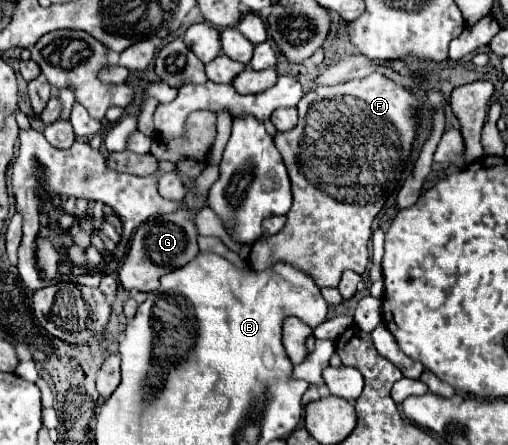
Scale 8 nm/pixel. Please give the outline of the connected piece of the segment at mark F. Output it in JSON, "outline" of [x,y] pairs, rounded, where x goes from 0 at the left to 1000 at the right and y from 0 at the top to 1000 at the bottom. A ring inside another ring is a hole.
{"outline":[[[742,160],[719,178],[699,178],[659,196],[620,196],[600,209],[585,236],[585,285],[569,299],[541,303],[541,330],[549,335],[573,402],[577,465],[565,479],[561,510],[545,528],[514,533],[498,546],[490,569],[494,604],[522,609],[557,587],[604,613],[624,645],[663,645],[679,604],[715,618],[726,596],[722,546],[730,537],[730,501],[766,434],[781,420],[785,398],[797,380],[817,308],[813,258],[825,240],[833,236],[817,213]]]}

